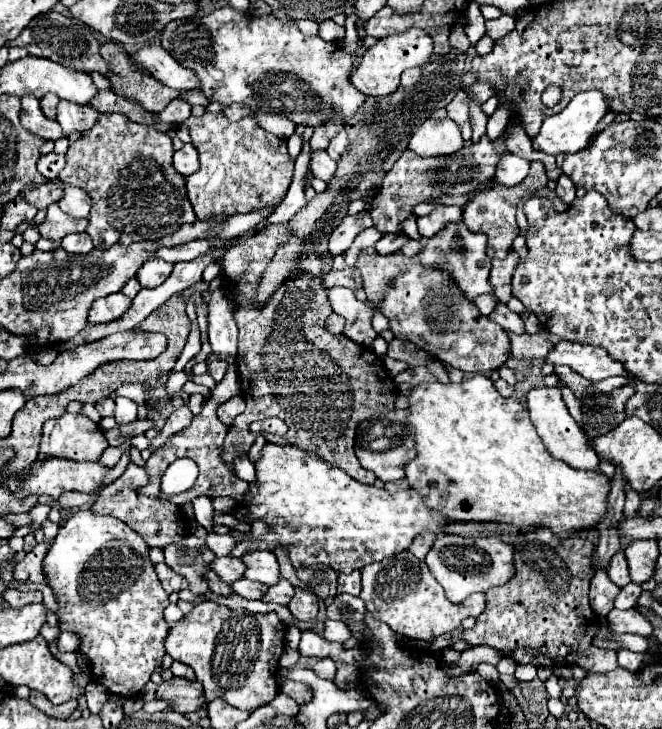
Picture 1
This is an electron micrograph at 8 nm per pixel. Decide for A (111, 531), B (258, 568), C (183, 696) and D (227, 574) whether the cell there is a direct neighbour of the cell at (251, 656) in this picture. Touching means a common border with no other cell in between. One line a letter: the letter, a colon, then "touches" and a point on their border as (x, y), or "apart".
A: touches (165, 638)
B: apart
C: touches (202, 689)
D: apart

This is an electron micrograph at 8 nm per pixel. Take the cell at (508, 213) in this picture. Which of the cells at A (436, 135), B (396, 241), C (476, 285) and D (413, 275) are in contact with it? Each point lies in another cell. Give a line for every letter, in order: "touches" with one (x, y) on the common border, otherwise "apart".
A: apart
B: apart
C: touches (483, 233)
D: apart

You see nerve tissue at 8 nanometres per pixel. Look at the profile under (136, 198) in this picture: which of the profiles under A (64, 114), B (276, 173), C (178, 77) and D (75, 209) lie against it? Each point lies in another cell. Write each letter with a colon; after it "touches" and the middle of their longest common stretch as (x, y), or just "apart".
A: touches (93, 124)
B: touches (189, 199)
C: apart
D: touches (85, 193)

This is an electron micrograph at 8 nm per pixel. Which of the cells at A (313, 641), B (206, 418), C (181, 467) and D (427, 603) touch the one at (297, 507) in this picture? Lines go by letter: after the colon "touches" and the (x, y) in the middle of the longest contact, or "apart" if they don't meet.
A: apart
B: touches (244, 493)
C: apart
D: touches (383, 558)

